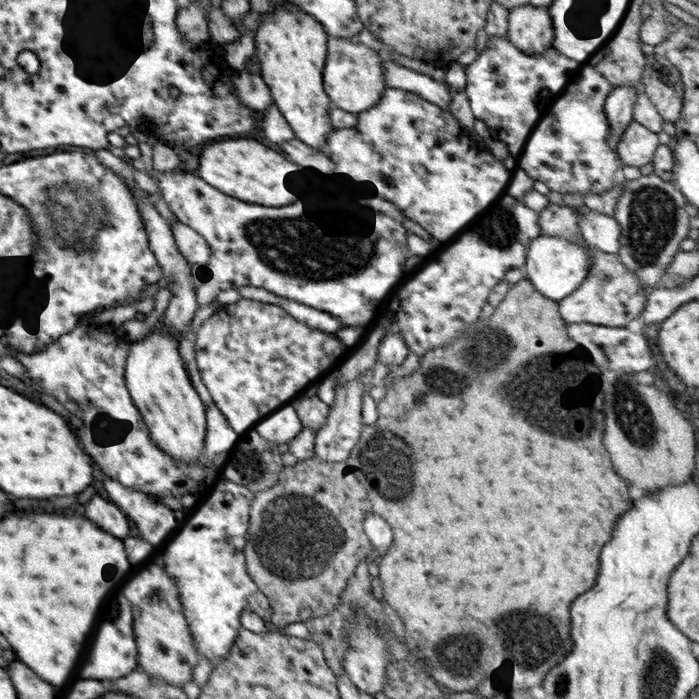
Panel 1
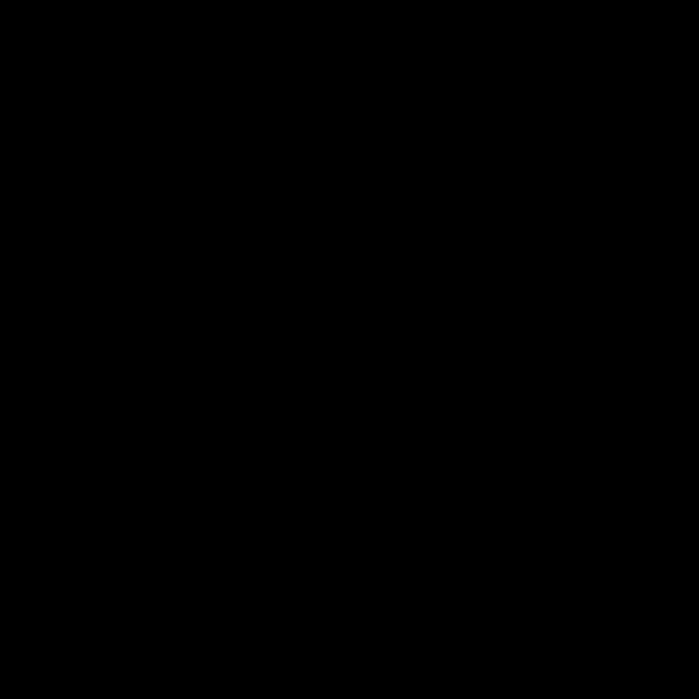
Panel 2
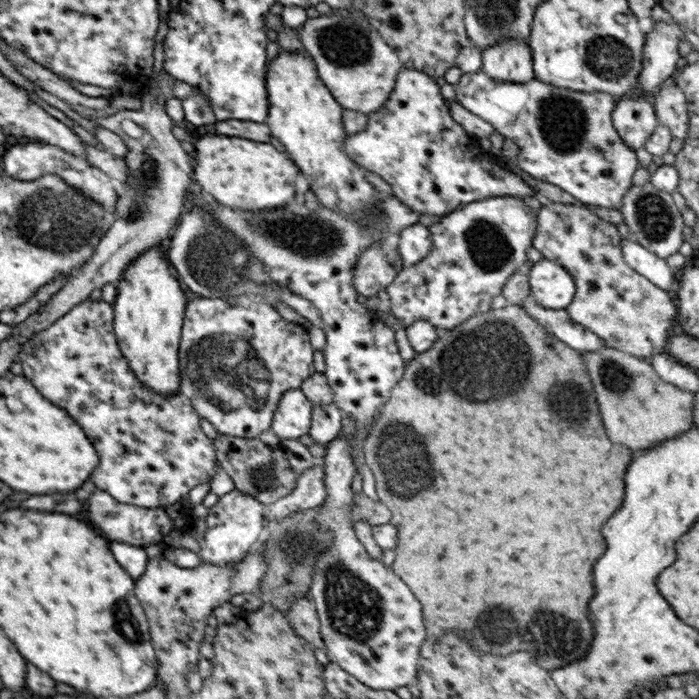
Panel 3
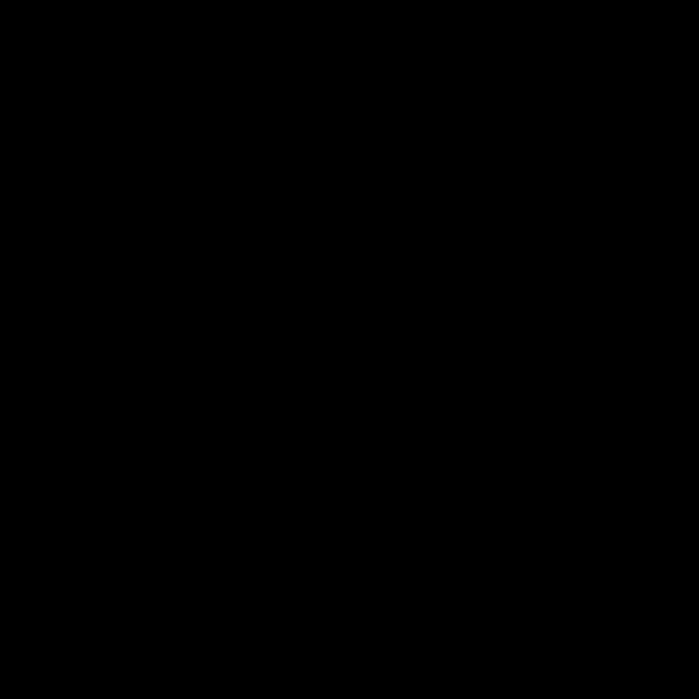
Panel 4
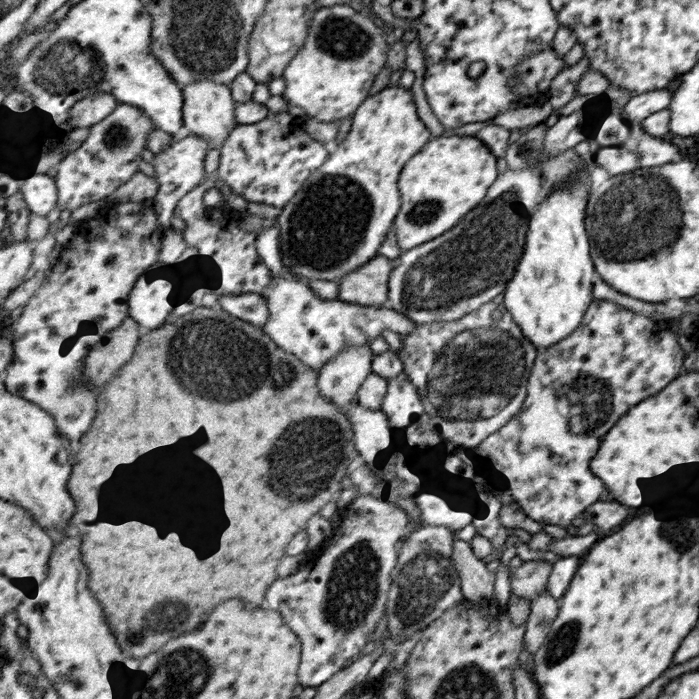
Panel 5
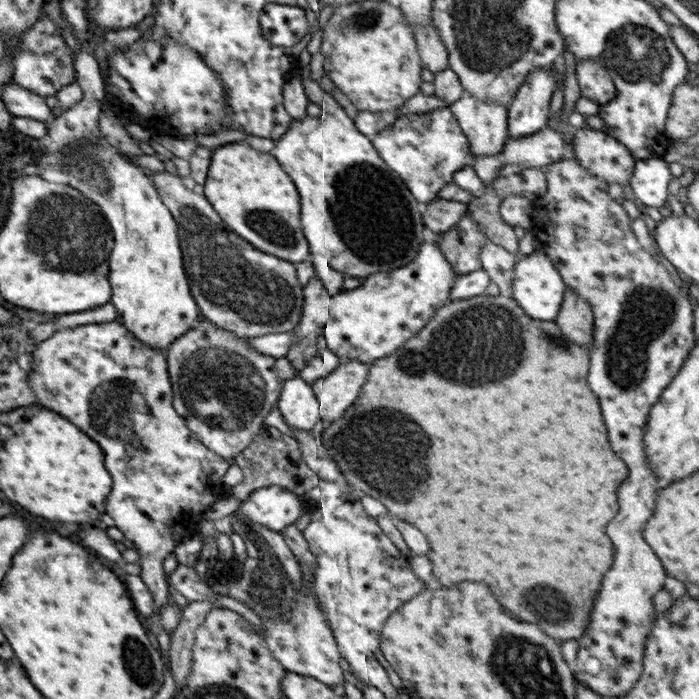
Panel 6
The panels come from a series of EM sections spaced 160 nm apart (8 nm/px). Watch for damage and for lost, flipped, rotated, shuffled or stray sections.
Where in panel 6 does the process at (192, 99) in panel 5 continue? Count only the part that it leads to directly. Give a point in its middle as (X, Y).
(486, 123)

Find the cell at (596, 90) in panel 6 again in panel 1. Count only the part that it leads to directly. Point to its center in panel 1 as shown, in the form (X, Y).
(638, 146)

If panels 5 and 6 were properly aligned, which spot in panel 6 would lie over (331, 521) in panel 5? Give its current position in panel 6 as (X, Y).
(366, 507)

